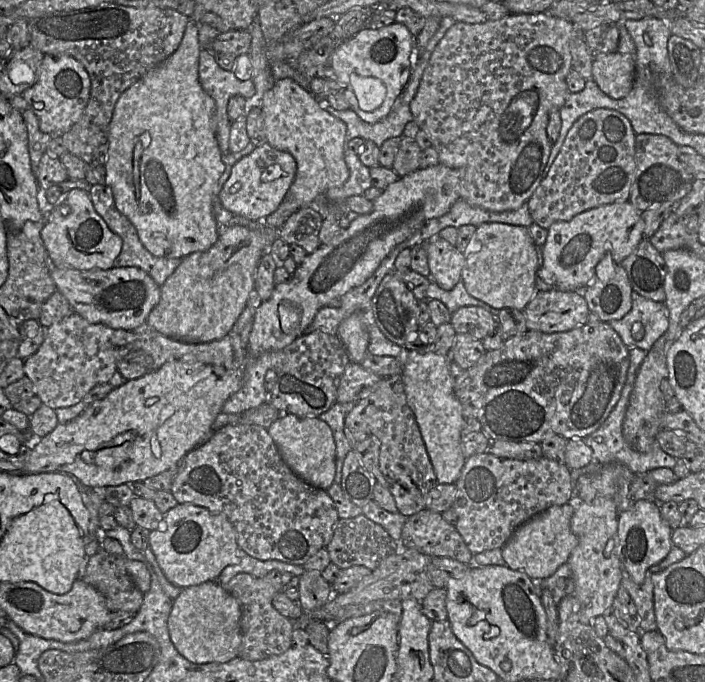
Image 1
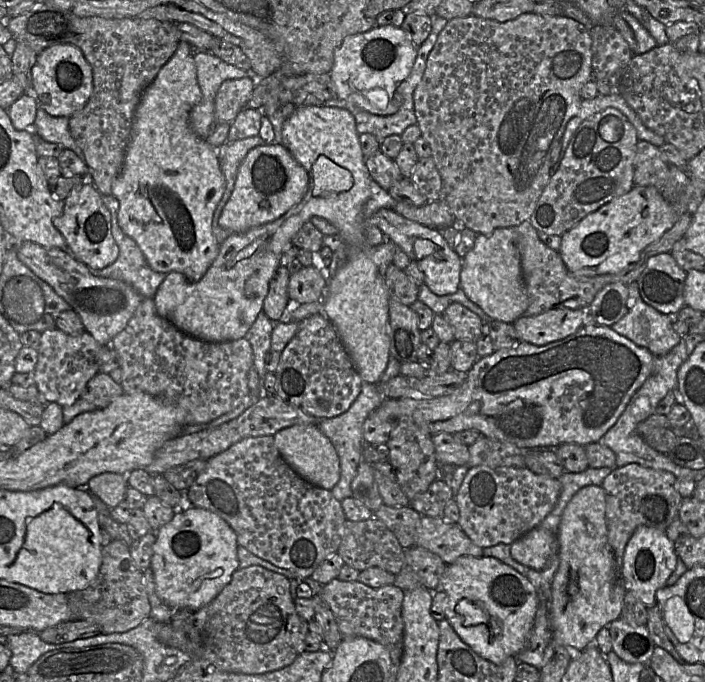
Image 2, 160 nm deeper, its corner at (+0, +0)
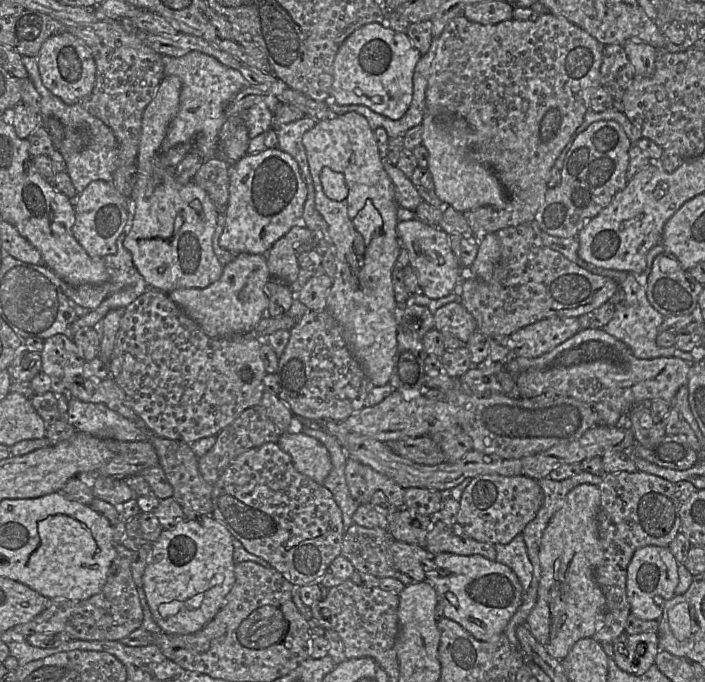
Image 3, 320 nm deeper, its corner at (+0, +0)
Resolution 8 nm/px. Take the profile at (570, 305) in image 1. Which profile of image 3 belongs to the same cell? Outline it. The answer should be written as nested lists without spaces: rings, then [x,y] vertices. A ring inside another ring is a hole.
[[[549,317],[509,336],[511,357],[537,358],[581,330],[578,317]]]

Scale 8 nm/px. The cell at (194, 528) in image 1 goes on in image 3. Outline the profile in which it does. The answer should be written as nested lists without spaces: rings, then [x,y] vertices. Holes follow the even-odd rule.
[[[213,517],[188,519],[174,530],[163,530],[153,543],[142,588],[152,616],[162,632],[191,634],[210,622],[235,580],[233,536]]]

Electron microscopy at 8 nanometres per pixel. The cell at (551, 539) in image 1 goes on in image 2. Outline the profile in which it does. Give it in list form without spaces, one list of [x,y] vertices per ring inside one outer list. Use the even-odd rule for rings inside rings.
[[[540,526],[510,545],[512,558],[534,570],[544,569],[554,552],[557,552],[556,534]]]

